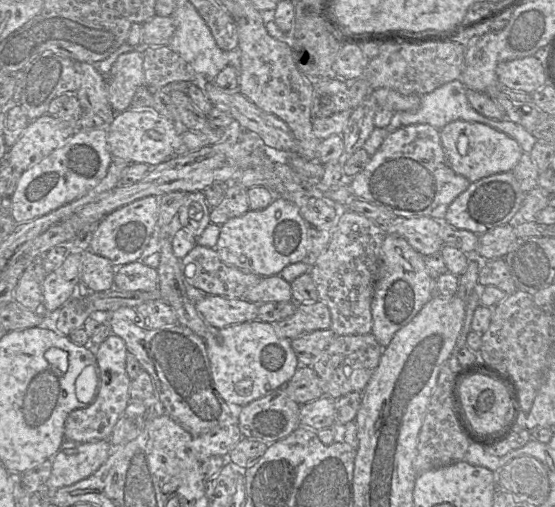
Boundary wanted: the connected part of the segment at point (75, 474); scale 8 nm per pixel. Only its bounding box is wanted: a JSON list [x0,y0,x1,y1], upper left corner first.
[46,439,111,489]

